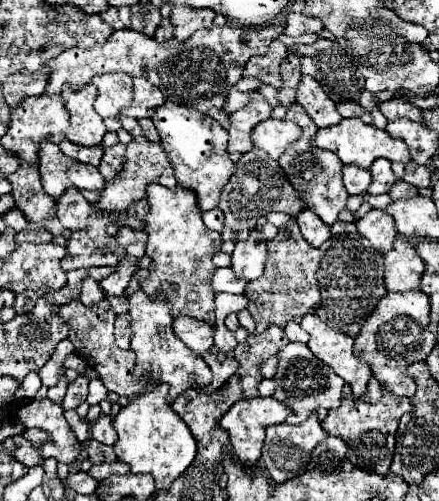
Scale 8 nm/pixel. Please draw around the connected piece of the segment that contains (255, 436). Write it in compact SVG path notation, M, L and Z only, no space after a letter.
M267 396L267 398L251 398L251 400L239 400L235 402L227 414L221 416L219 420L219 428L229 432L229 438L231 438L231 446L239 458L241 464L245 466L253 466L259 458L261 458L261 446L263 446L263 430L271 424L281 424L285 422L285 418L291 414L291 410L281 404L279 400Z

